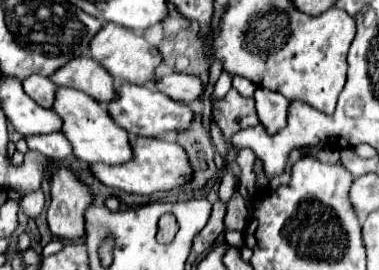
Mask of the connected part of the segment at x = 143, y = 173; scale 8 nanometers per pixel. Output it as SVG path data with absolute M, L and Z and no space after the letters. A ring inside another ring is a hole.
M136 137L132 139L134 159L130 159L124 165L92 165L92 173L98 181L102 181L108 187L126 191L126 193L138 193L138 195L152 195L160 191L172 191L176 187L182 187L192 181L192 165L188 161L188 153L176 143L176 141L164 141L154 137Z

